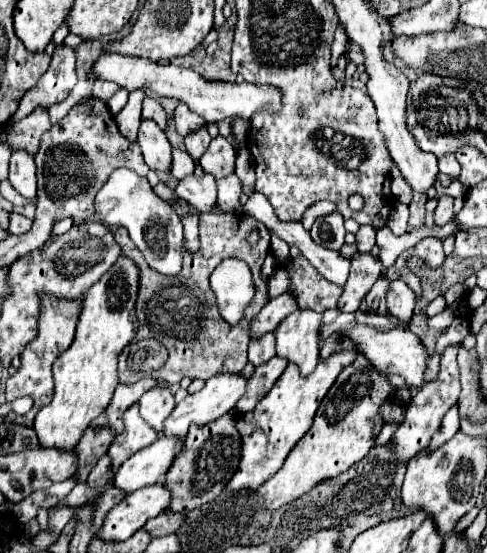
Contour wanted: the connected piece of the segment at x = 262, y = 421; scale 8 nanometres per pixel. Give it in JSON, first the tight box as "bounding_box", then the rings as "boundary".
{"bounding_box":[225,348,355,492],"boundary":[[[353,348],[341,350],[337,354],[331,354],[327,360],[321,360],[313,374],[303,378],[295,364],[289,364],[287,370],[281,374],[281,378],[275,382],[275,386],[269,390],[261,402],[253,408],[251,416],[249,412],[237,420],[237,432],[241,434],[241,462],[233,474],[233,478],[227,482],[225,490],[239,492],[239,490],[255,490],[261,486],[269,476],[273,476],[281,464],[285,462],[291,448],[299,442],[299,438],[311,428],[313,416],[333,386],[335,378],[341,374],[345,366],[349,366],[355,360]]]}

